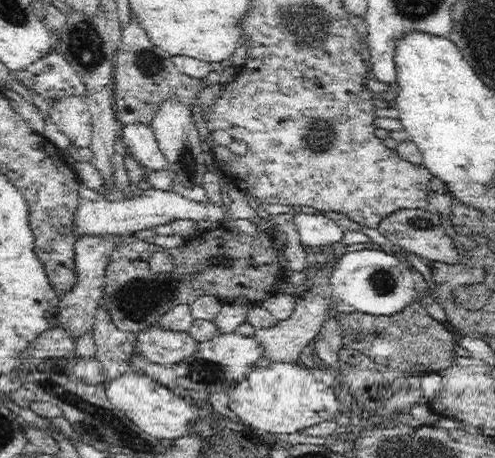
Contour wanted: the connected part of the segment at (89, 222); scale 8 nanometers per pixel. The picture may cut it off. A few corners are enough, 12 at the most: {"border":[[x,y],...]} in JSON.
{"border":[[79,180],[75,234],[133,234],[229,207],[149,188],[115,201]]}

